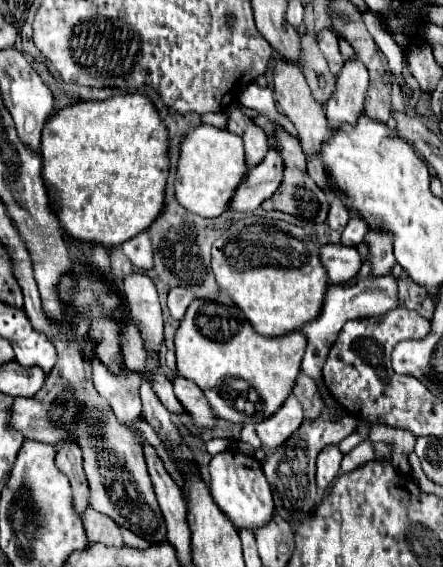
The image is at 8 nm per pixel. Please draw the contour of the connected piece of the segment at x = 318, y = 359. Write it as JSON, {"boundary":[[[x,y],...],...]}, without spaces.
{"boundary":[[[393,275],[389,277],[363,277],[359,279],[355,285],[331,285],[325,297],[325,305],[323,311],[319,315],[317,321],[311,321],[309,325],[305,325],[301,331],[307,335],[307,351],[303,357],[303,373],[309,375],[313,381],[321,381],[323,379],[323,365],[327,359],[329,349],[333,347],[341,327],[351,321],[351,319],[363,319],[363,317],[373,317],[373,315],[381,315],[387,313],[389,309],[399,307],[399,299],[397,299],[397,281]]]}

